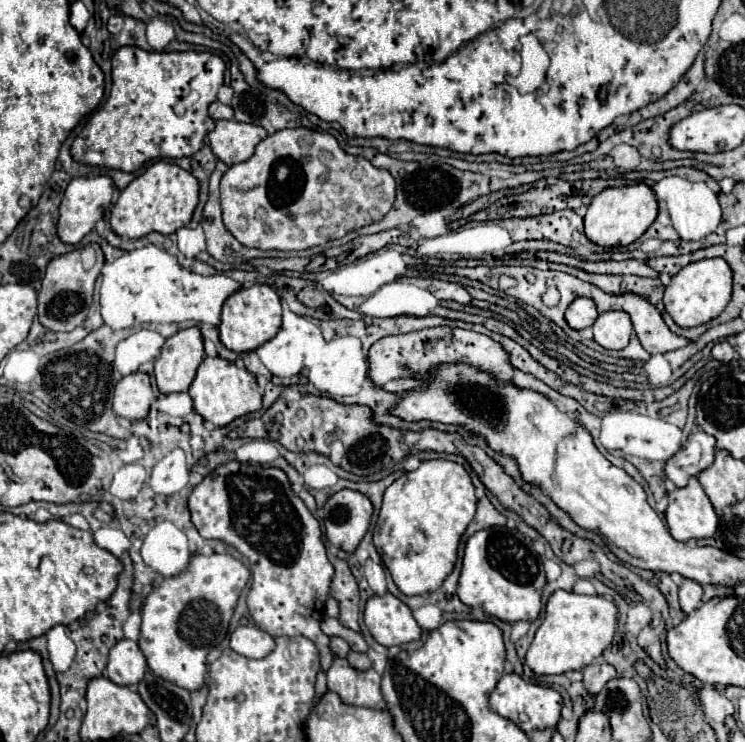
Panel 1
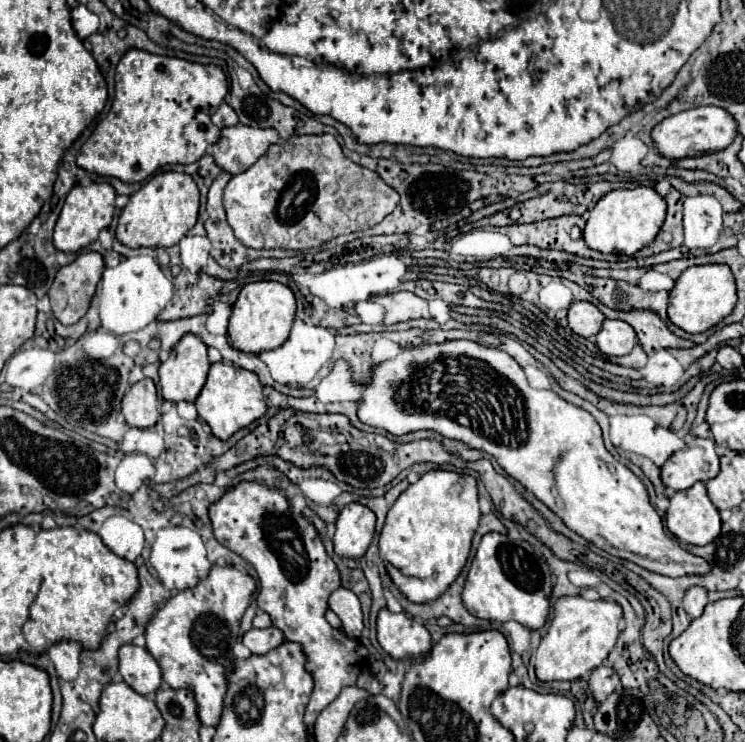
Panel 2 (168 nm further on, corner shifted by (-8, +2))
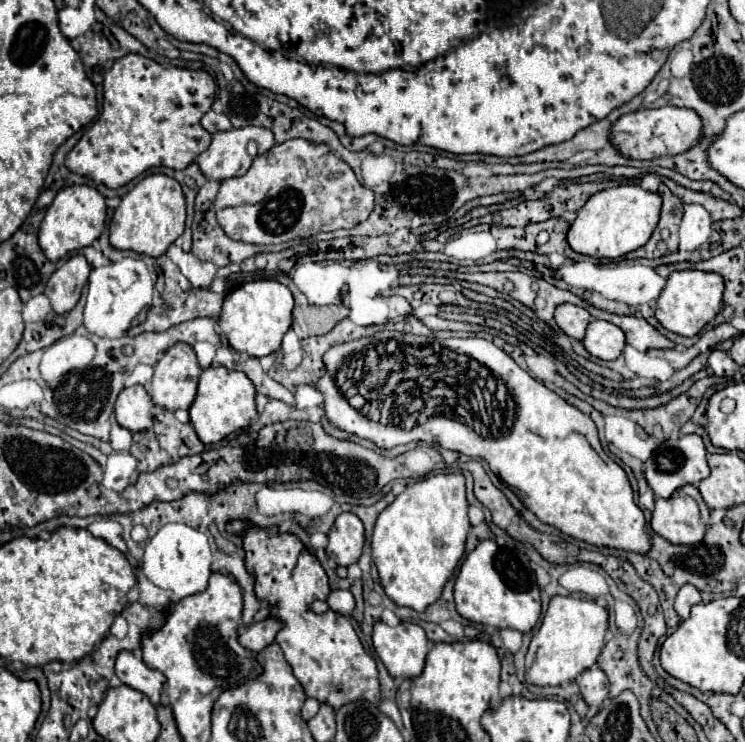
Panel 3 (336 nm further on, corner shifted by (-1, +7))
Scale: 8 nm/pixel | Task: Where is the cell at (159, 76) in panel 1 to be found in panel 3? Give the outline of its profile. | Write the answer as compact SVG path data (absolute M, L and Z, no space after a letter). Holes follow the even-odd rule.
M124 55L106 71L102 113L68 153L66 167L110 189L130 183L150 167L186 169L212 141L200 119L214 99L216 83L206 71L164 69L142 55Z

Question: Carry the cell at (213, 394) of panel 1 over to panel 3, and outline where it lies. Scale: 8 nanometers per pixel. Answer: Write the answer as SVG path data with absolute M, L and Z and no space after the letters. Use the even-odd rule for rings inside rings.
M208 367L198 381L198 395L190 407L190 423L202 443L218 443L238 429L248 429L258 419L256 413L256 389L248 377L240 371L228 371L224 367Z

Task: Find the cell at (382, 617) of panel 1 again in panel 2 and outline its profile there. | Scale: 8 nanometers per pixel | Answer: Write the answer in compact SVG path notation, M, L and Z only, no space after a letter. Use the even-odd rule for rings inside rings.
M383 608L377 616L377 640L391 658L421 658L431 650L429 630L405 612L391 612Z

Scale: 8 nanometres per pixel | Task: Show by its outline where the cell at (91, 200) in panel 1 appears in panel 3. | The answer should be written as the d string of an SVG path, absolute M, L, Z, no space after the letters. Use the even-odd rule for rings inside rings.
M88 185L66 187L56 195L56 199L52 201L52 205L44 215L44 221L40 223L38 231L40 249L44 251L48 261L56 263L66 253L92 245L104 231L104 221L106 221L106 201L94 187Z

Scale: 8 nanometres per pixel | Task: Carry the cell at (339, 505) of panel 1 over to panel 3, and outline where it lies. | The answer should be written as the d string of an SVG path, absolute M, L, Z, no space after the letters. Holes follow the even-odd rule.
M342 513L336 517L330 533L328 533L328 557L336 561L336 565L348 567L356 563L362 555L364 547L364 525L352 513Z

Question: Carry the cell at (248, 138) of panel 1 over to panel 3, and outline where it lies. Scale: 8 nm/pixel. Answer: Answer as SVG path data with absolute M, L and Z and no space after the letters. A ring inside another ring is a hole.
M264 127L230 129L228 133L212 135L210 147L196 159L206 179L224 181L230 177L244 175L252 165L252 157L246 151L248 141L256 141L258 155L264 155L276 143L272 131Z

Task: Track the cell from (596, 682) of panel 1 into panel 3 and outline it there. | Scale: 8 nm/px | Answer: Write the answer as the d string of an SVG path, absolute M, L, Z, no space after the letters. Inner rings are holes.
M598 665L586 669L576 683L588 707L600 707L608 697L608 677L604 677L604 671Z

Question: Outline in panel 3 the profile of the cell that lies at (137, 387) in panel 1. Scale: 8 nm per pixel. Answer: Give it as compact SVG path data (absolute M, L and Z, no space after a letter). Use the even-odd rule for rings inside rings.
M142 385L126 387L120 391L114 415L120 427L128 431L146 431L152 427L152 399Z

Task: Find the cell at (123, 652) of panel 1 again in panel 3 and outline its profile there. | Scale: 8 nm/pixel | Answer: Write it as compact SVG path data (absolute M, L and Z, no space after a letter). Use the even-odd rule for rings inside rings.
M122 651L116 659L116 677L124 685L148 695L154 705L160 703L160 693L166 683L166 677L160 671L150 669L138 655Z

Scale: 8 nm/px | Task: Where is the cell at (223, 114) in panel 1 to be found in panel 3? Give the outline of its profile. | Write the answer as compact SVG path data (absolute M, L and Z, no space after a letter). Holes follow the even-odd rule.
M208 111L208 113L202 117L202 127L204 127L210 135L232 129L232 125L230 125L228 117L226 117L224 113L220 113L220 115L218 115L218 113L214 113L214 111Z

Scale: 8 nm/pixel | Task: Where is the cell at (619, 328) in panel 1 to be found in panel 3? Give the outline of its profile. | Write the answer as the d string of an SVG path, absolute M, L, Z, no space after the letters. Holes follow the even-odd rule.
M594 319L588 323L582 345L592 357L598 357L602 361L614 361L622 353L626 341L624 341L624 333L620 327L608 321Z

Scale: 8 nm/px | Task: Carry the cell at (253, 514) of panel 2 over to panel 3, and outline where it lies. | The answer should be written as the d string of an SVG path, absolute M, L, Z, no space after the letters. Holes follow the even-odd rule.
M232 521L228 529L234 533L248 529L248 537L244 537L246 569L256 575L258 599L268 603L272 607L272 617L278 617L284 623L276 643L282 647L286 661L294 669L306 695L330 705L334 711L360 699L378 703L380 683L376 661L364 651L352 623L334 611L322 615L310 611L312 601L326 601L330 593L328 577L318 559L290 533L270 535L266 529L244 525L244 521Z

